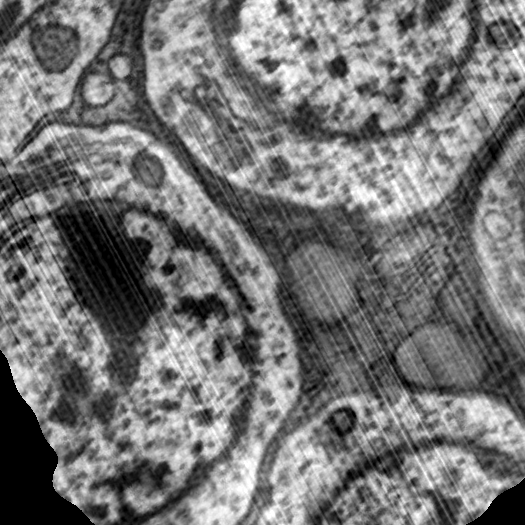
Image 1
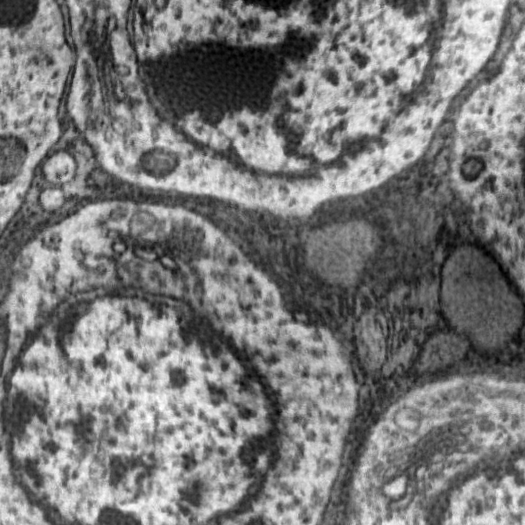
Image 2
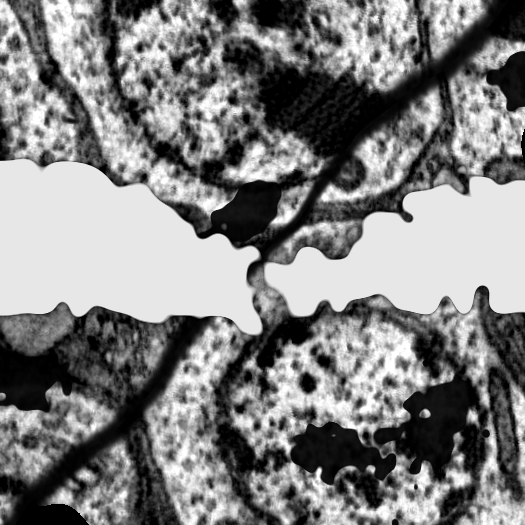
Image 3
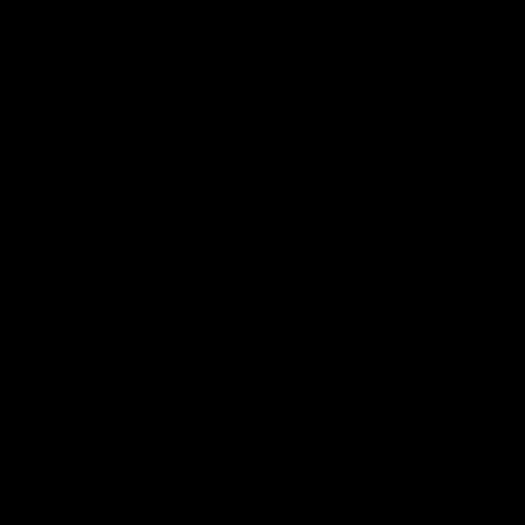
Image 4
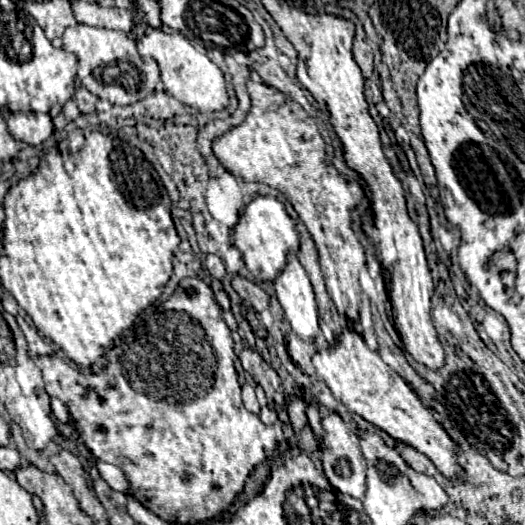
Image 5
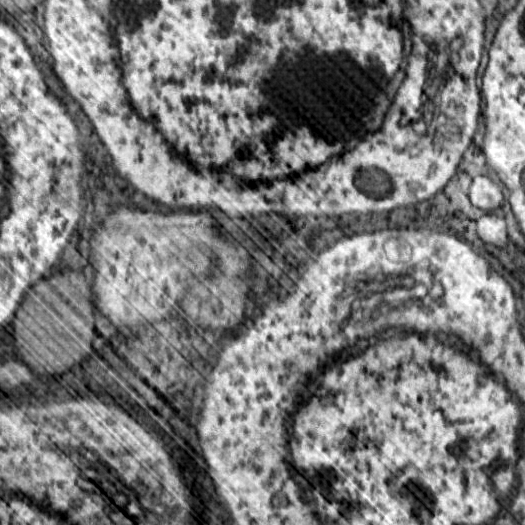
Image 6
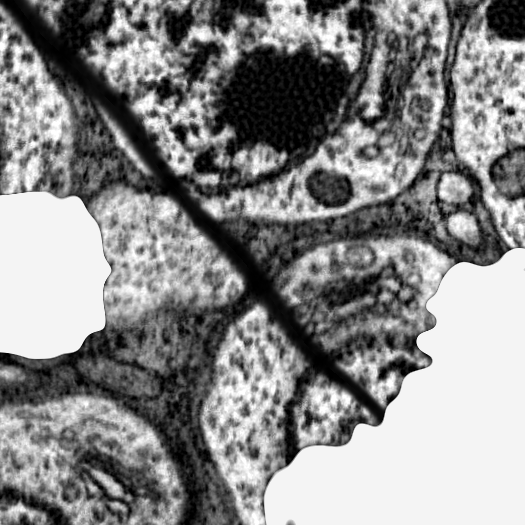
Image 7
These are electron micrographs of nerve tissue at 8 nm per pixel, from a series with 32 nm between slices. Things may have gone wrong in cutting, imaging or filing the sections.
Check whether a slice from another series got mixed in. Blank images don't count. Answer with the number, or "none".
5

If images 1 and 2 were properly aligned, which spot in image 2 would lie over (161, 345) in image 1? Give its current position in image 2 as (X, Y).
(301, 87)

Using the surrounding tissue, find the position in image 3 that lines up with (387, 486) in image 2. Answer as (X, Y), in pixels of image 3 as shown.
(98, 472)

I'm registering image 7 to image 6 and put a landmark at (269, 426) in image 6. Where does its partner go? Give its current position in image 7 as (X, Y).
(268, 406)

